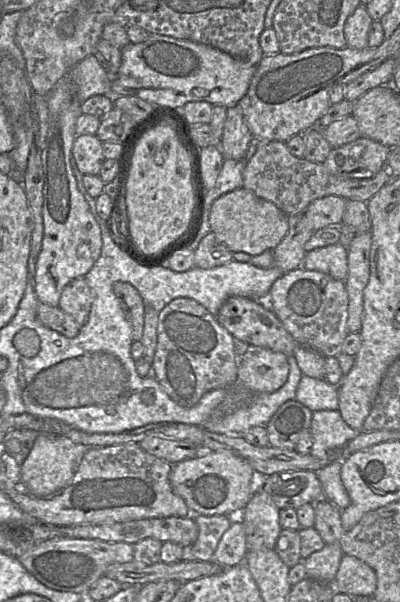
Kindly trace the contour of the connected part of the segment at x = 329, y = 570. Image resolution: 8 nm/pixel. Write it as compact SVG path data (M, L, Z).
M339 543L325 544L307 559L300 560L305 566L306 578L327 583L333 586L333 581L340 566L344 553Z

